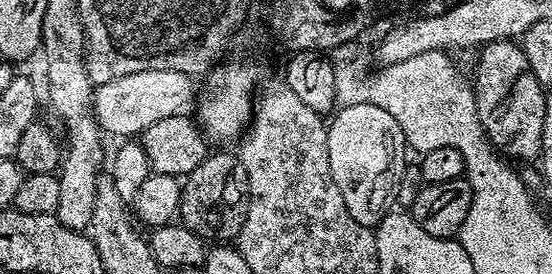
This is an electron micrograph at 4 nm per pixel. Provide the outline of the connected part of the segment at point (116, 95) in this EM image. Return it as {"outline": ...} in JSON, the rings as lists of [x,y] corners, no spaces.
{"outline":[[[156,68],[148,72],[132,72],[128,76],[120,76],[108,80],[108,84],[97,87],[93,91],[93,113],[98,125],[108,135],[126,134],[122,136],[140,136],[156,120],[164,120],[164,116],[181,114],[186,105],[196,98],[195,79],[184,72]]]}

